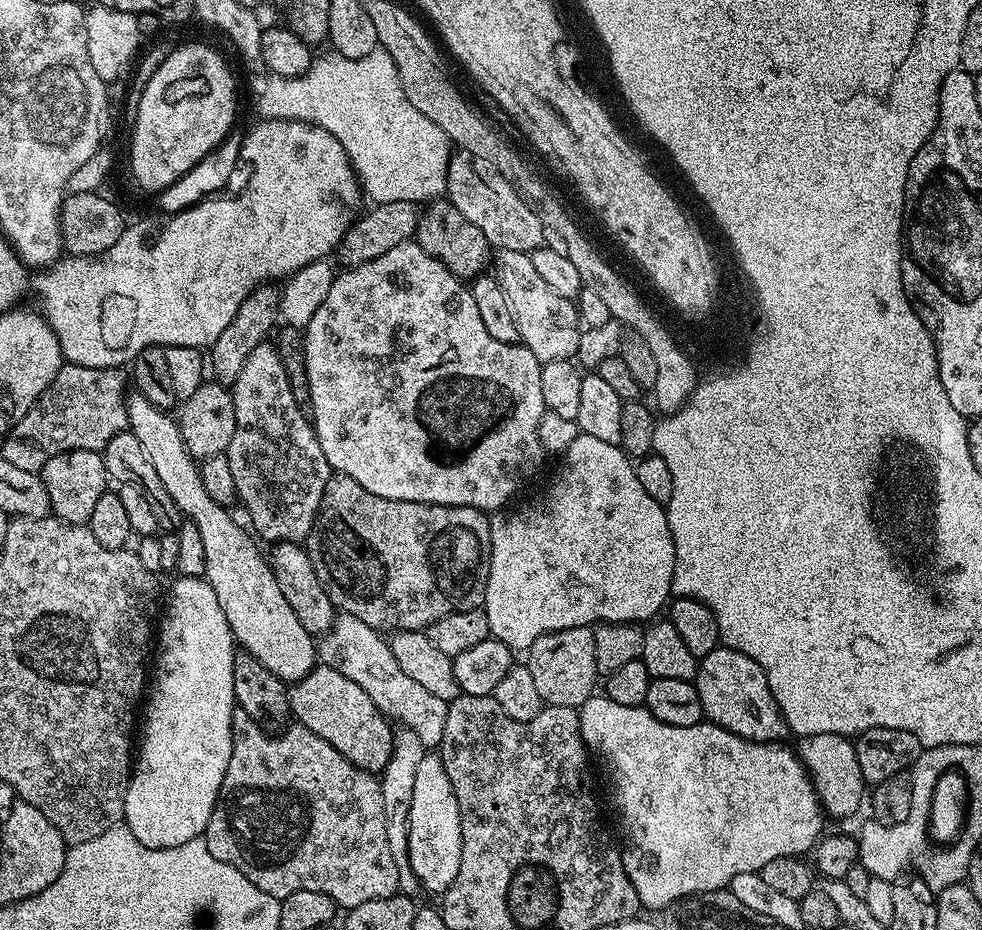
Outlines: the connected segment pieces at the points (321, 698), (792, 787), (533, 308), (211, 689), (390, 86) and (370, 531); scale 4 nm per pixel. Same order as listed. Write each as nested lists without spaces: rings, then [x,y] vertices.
[[[317,666],[306,678],[295,681],[288,690],[288,710],[295,723],[324,738],[360,769],[381,773],[392,756],[394,730],[389,719],[374,706],[362,686],[338,670]]]
[[[603,694],[592,695],[578,711],[584,745],[595,759],[596,756],[600,759],[600,764],[608,775],[609,786],[616,788],[616,812],[620,815],[620,828],[624,831],[624,844],[622,843],[624,869],[634,890],[638,890],[638,898],[645,909],[663,910],[683,896],[727,889],[738,874],[759,872],[762,866],[766,866],[766,862],[774,862],[774,858],[803,857],[805,855],[803,852],[811,853],[821,839],[825,831],[823,828],[826,816],[821,809],[820,800],[816,797],[816,791],[812,788],[812,778],[799,755],[793,749],[791,752],[790,749],[783,748],[785,746],[783,743],[747,740],[738,734],[730,734],[730,730],[719,728],[711,722],[701,722],[694,726],[666,726],[666,722],[658,722],[658,718],[654,718],[654,714],[650,714],[648,708],[621,706],[620,703]]]
[[[499,250],[494,256],[494,275],[510,302],[514,322],[518,326],[519,343],[525,344],[540,361],[572,360],[578,350],[582,325],[578,308],[573,301],[550,290],[545,280],[534,270],[534,262],[527,252]]]
[[[180,576],[172,584],[172,589],[167,589],[166,604],[168,609],[163,609],[162,619],[158,624],[158,648],[160,644],[160,657],[156,660],[156,673],[151,673],[150,683],[146,688],[146,703],[142,708],[142,728],[144,733],[138,736],[138,751],[134,756],[134,763],[130,773],[126,798],[124,799],[123,823],[147,848],[173,848],[182,846],[182,842],[201,839],[210,822],[210,814],[216,805],[216,799],[222,786],[222,778],[226,774],[226,766],[230,766],[230,750],[232,749],[232,714],[236,711],[234,698],[234,654],[238,650],[232,639],[232,631],[226,622],[226,614],[222,614],[222,606],[218,603],[218,594],[208,585],[207,580],[198,576]]]
[[[376,47],[366,58],[346,58],[335,54],[317,55],[306,74],[294,78],[272,76],[260,92],[260,116],[265,120],[304,120],[326,130],[346,150],[356,179],[365,197],[373,205],[388,202],[410,202],[415,205],[443,197],[448,190],[448,162],[452,158],[453,145],[448,135],[426,114],[418,114],[410,106],[410,98],[402,90],[398,78],[398,66],[386,49]]]
[[[334,474],[326,482],[326,490],[322,494],[320,509],[316,515],[314,526],[306,538],[308,557],[314,566],[314,574],[318,574],[318,582],[326,590],[326,594],[340,612],[350,614],[354,618],[362,618],[366,626],[384,634],[389,630],[416,631],[426,630],[436,620],[445,618],[458,611],[469,611],[471,608],[480,608],[486,594],[486,582],[490,574],[490,520],[485,513],[479,512],[472,505],[446,506],[445,504],[419,504],[418,502],[402,502],[401,500],[387,500],[378,498],[378,494],[370,494],[354,478],[343,474]]]

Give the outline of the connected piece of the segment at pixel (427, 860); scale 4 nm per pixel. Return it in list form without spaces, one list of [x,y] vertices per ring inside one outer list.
[[[426,754],[418,765],[414,778],[414,799],[410,802],[410,838],[408,853],[410,866],[423,891],[443,894],[458,878],[458,866],[462,862],[462,822],[458,814],[458,798],[454,798],[454,786],[446,775],[439,754]]]

